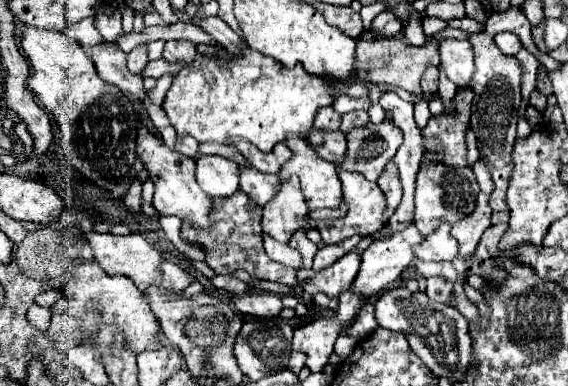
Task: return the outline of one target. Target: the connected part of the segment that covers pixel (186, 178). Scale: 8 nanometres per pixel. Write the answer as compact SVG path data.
M139 124L137 130L137 157L141 159L143 167L149 171L149 179L155 183L155 195L153 195L153 207L161 215L177 215L179 219L191 221L197 229L207 231L209 229L209 213L211 213L211 197L203 193L195 179L195 161L191 157L185 157L177 151L171 151L157 135L151 135L151 131Z

